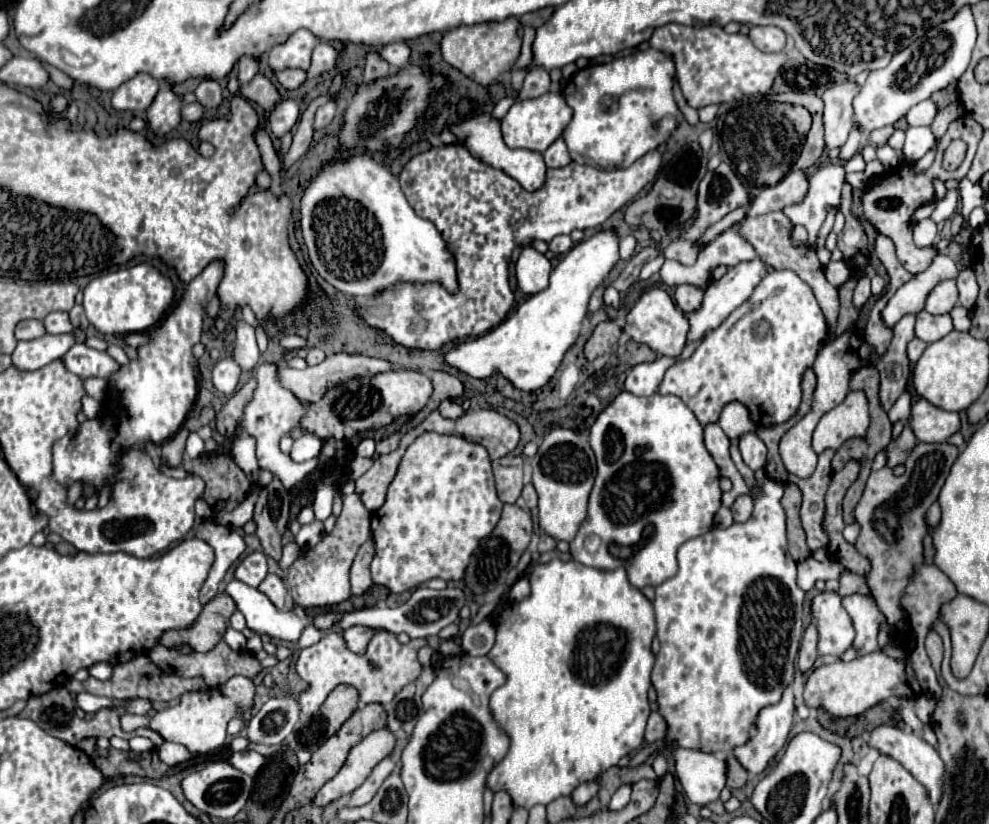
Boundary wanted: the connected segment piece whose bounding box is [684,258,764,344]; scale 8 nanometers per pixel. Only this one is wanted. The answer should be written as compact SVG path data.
M756 258L752 262L740 262L740 264L736 264L720 280L710 282L708 290L704 292L700 308L694 310L694 312L684 312L684 316L688 318L688 324L690 324L688 344L696 342L696 340L702 340L708 332L716 330L730 316L732 310L736 310L744 300L748 300L748 296L752 294L754 286L762 280L762 270L764 270L764 264L760 262L760 258Z

